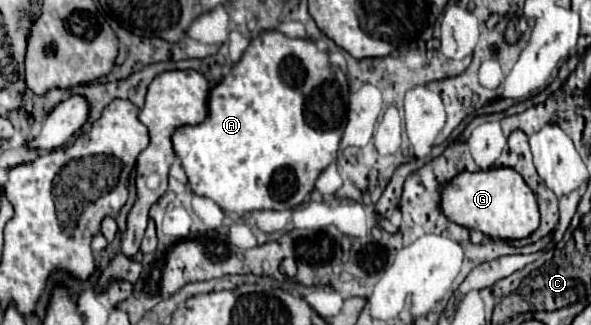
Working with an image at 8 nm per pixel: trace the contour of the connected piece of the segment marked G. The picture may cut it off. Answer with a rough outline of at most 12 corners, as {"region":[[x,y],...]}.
{"region":[[514,168],[462,172],[442,212],[494,240],[540,224]]}

